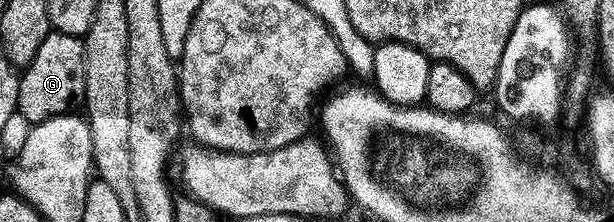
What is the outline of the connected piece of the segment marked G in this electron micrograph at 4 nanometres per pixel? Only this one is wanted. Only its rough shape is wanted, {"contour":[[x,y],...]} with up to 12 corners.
{"contour":[[53,31],[23,73],[31,125],[85,99],[85,43]]}

